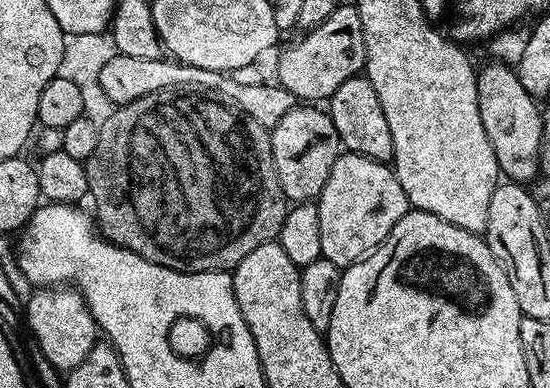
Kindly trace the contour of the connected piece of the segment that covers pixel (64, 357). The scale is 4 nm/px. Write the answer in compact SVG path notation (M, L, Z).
M51 285L35 292L24 303L24 319L25 322L30 322L29 334L55 371L74 371L76 365L80 365L84 357L88 357L96 342L96 324L89 307L86 306L86 300L70 285Z

